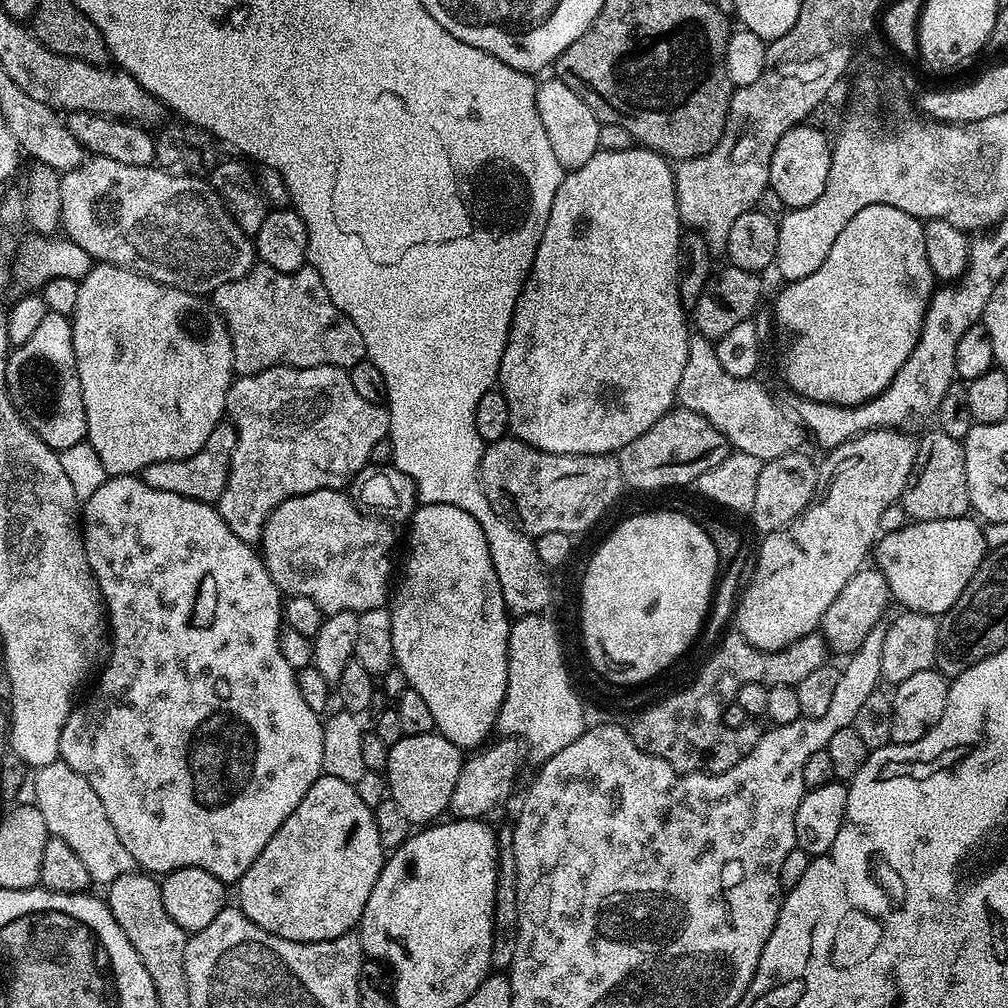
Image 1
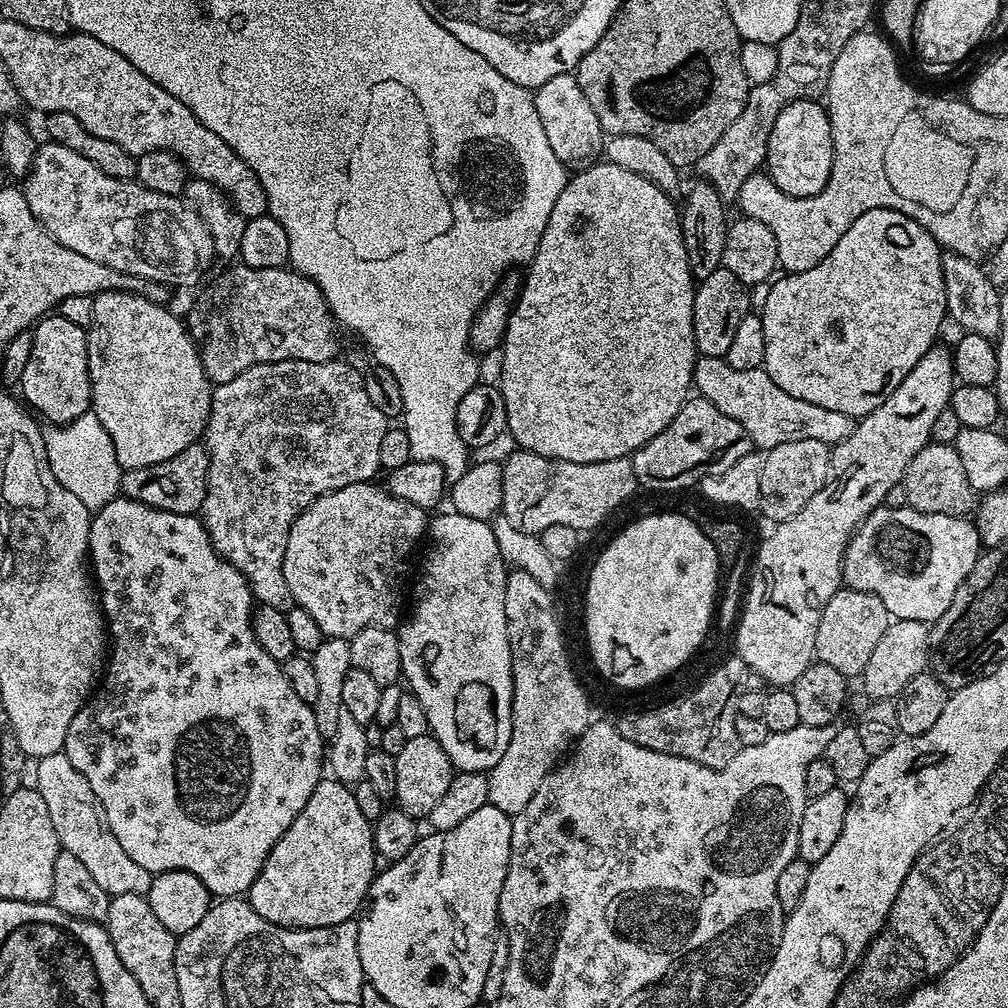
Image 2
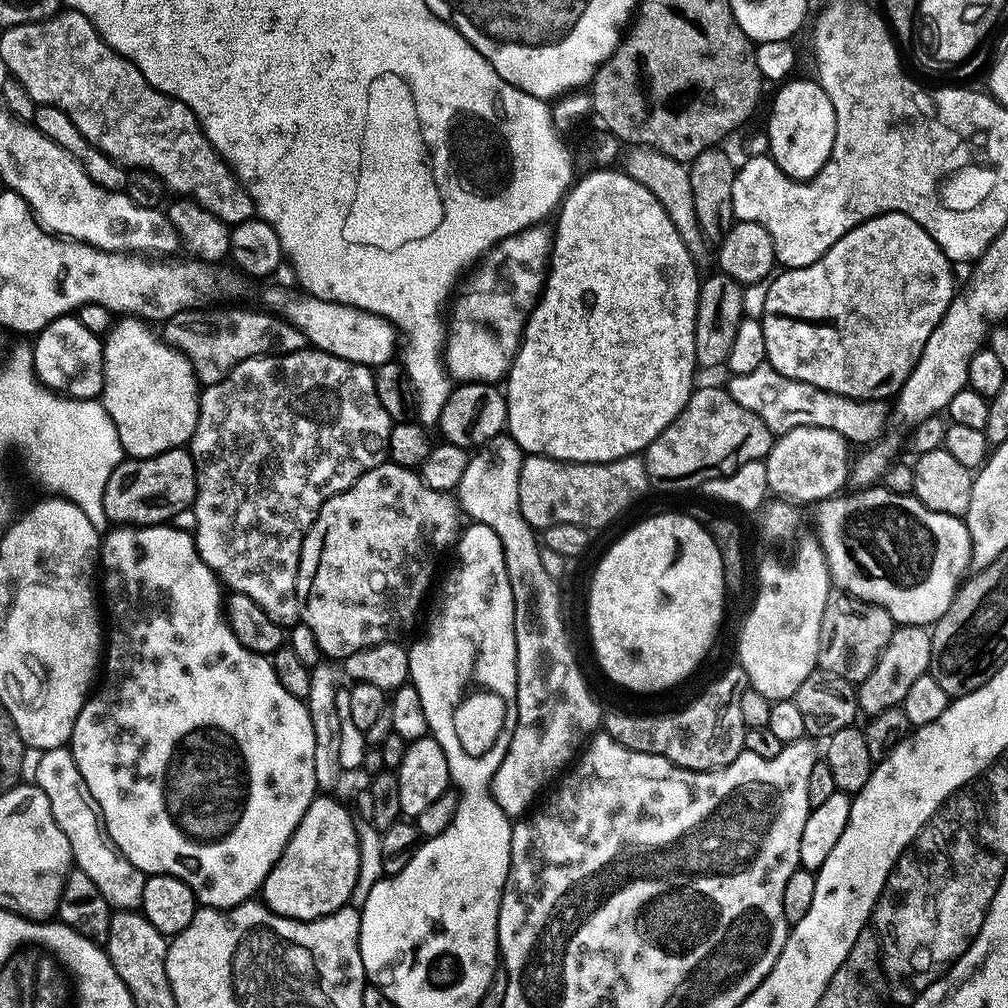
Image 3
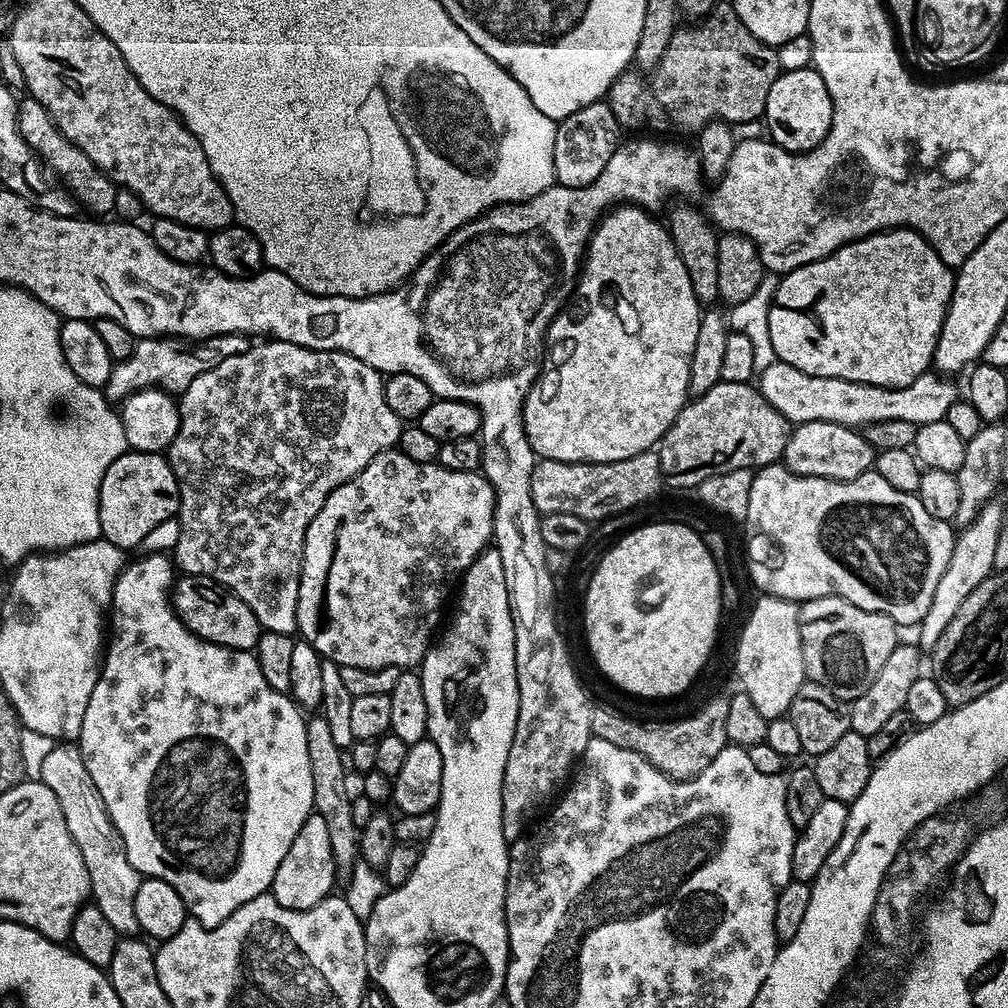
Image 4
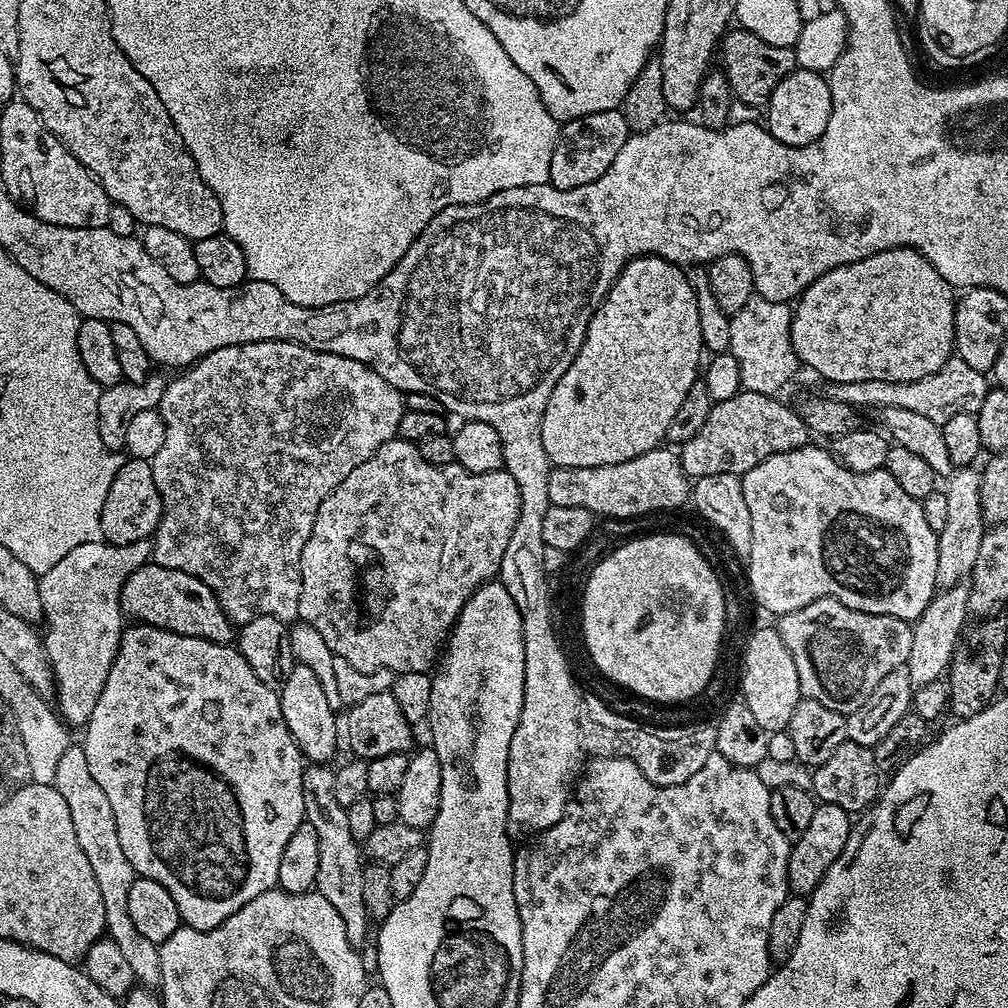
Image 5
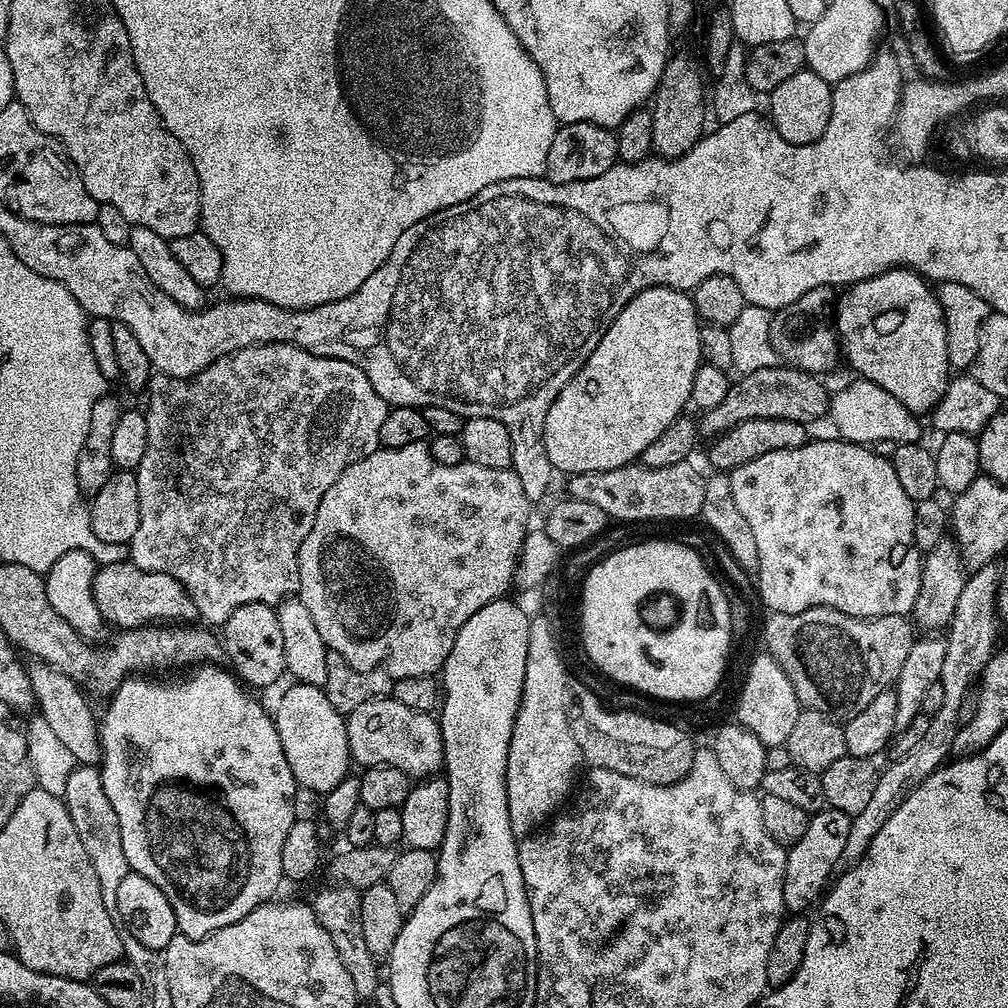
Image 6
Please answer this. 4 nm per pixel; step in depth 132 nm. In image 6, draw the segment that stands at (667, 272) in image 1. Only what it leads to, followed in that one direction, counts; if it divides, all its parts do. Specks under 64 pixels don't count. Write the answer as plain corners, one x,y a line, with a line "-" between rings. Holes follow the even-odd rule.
647,288
634,298
630,298
630,302
626,302
626,306
618,314
618,318
614,318
614,322
606,330
606,334
602,334
602,342
598,342
598,346
594,346
594,354
590,354
590,358
586,358
586,362
580,367
578,374
574,374
574,378
570,378
570,382
558,394
558,398
546,414
544,445
553,469
557,473
564,472
563,474
605,472
615,468
624,468
627,464
639,461
642,450
646,450
646,446
650,446
650,442
654,442
654,438
658,438
658,434
662,434
662,430
666,430
666,426
670,426
670,422
677,420
689,407
690,386
694,382
694,374
698,370
698,366
702,363
700,355
701,327
702,321
696,314
696,303
692,301
691,295
687,291
679,288

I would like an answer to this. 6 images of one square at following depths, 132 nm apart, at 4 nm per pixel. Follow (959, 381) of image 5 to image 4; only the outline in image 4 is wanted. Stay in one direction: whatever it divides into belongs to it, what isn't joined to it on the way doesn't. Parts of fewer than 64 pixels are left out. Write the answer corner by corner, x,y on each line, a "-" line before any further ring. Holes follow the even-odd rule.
777,362
759,373
758,387
766,402
770,402
770,406
774,406
774,410
778,410
778,414
782,414
793,425
830,422
860,430
869,424
887,420
914,422
919,426
944,419
946,410
950,410
958,398
956,384
952,380
955,379
929,370
905,388
883,388
842,378
806,374
794,366

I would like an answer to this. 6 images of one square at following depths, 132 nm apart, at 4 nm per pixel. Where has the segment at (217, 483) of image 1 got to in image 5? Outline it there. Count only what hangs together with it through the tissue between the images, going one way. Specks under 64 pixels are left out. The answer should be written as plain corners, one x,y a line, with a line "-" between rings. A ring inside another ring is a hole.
125,459
125,464
117,472
111,473
108,481
108,493
104,505
100,508
100,525
104,540
109,544
126,546
130,542
148,540
153,535
160,521
160,495
152,481
152,465
147,460

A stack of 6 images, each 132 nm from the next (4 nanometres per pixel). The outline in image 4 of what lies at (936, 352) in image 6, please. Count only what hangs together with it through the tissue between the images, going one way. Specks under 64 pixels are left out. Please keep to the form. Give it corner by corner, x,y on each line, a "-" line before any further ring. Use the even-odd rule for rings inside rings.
890,228
887,232
875,232
874,235
856,240
853,244
844,244
837,252
818,262
783,273
777,287
775,303
769,310
770,339
776,351
776,359
779,363
794,366
806,374
842,378
850,382
862,382
883,388
905,388
933,367
934,350
938,346
940,331
948,313
948,304
952,301
953,283
953,269
944,264
942,258
938,258
936,251
929,246
928,240
922,238
919,232
915,232
912,228

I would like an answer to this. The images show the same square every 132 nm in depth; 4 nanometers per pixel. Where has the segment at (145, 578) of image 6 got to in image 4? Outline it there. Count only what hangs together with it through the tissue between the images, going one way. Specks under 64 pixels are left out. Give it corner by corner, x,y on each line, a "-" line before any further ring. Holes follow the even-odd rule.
184,574
173,583
170,599
176,617
198,638
207,640
210,644
220,644
223,648
233,648
236,652
252,652
255,649
262,631
258,618
254,618
254,610
250,610
250,606
246,606
246,602
242,602
242,598
238,598
230,589
223,588
213,580
205,580
202,576

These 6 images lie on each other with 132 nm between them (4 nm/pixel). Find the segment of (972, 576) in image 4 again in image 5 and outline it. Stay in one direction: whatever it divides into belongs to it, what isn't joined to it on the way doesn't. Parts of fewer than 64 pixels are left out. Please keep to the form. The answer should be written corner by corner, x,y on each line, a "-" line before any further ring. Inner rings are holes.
964,582
956,584
952,588
937,591
932,601
926,606
926,610
922,610
922,614
912,624
910,654
906,667
913,686
926,686
926,682
939,680
947,673
953,658
957,654
962,633
970,620
969,598
970,590
968,584
-
964,623
966,623
965,628
-
960,631
962,631
961,636

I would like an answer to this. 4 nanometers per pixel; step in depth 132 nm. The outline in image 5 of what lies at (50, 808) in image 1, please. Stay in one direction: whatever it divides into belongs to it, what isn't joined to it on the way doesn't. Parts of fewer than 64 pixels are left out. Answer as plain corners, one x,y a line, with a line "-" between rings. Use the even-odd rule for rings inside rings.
69,746
66,754
58,758
58,770
54,770
51,783
58,794
62,794
62,799
70,810
78,846
82,846
82,854
86,854
90,870
94,870
94,879
97,880
98,890
102,894
102,906
106,910
107,939
113,940
122,950
123,956
129,960
137,985
159,989
160,949
154,942
150,942
150,938
138,934
134,921
130,918
130,886
134,886
138,873
130,858
126,858
126,850
122,850
122,841
118,838
118,822
114,822
114,810
102,786
98,786
94,774
90,774
83,747

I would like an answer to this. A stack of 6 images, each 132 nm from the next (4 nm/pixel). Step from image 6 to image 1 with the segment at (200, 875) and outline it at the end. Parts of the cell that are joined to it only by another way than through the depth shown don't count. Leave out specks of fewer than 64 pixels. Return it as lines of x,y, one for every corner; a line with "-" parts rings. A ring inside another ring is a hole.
136,474
108,476
102,482
102,486
98,486
98,490
94,490
94,494
90,494
90,498
83,501
82,531
86,558
90,562
90,570
94,574
100,587
100,594
104,598
106,619
110,629
110,651
107,653
106,663
99,673
101,676
100,681
96,684
96,689
84,701
81,699
73,707
66,726
62,726
60,759
65,760
74,770
78,770
78,774
82,774
82,778
86,778
86,782
90,782
90,786
94,786
94,794
98,794
98,799
102,801
102,806
106,809
106,814
114,825
114,831
118,833
118,838
122,838
122,846
126,846
126,850
130,850
130,854
143,871
149,874
167,874
179,868
201,868
206,870
206,874
214,874
214,878
218,878
225,886
235,885
242,878
242,874
246,874
246,870
250,870
250,866
254,866
254,858
258,858
258,854
262,854
262,850
266,850
266,842
270,842
270,838
274,838
278,826
282,826
282,822
286,822
286,818
290,818
290,814
294,814
294,806
298,806
298,802
302,802
302,798
306,798
306,790
310,790
310,786
314,786
314,782
324,770
322,766
324,720
321,713
310,710
310,706
306,706
306,702
302,699
302,694
298,694
297,669
292,668
290,662
286,662
286,658
282,658
282,650
278,650
278,634
282,627
282,593
270,578
261,553
253,545
242,542
242,538
238,538
238,534
234,534
234,530
230,530
230,526
226,526
219,507
203,504
190,498
182,498
182,494
166,494
166,490
154,490
154,486
146,486
146,482

